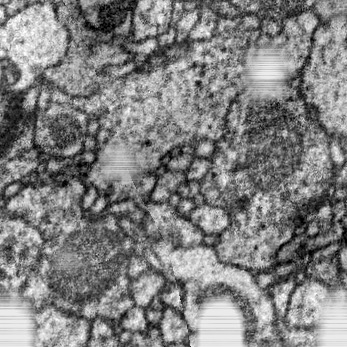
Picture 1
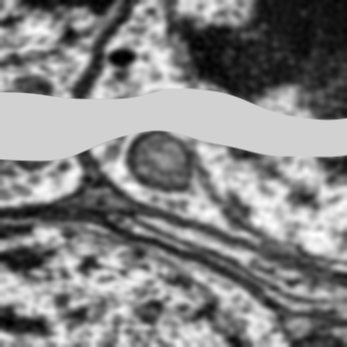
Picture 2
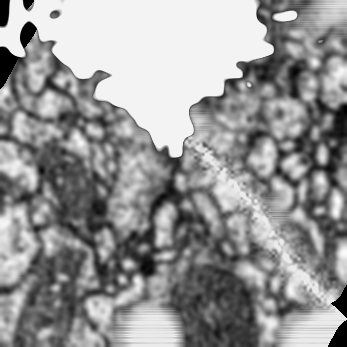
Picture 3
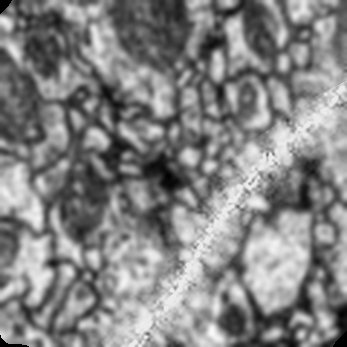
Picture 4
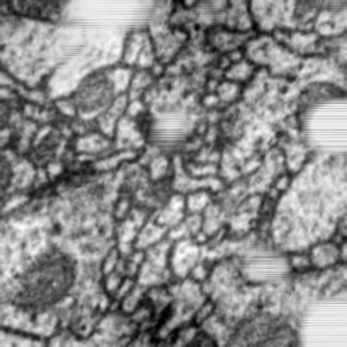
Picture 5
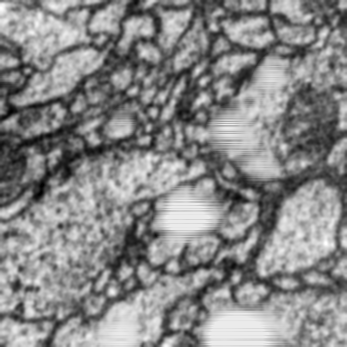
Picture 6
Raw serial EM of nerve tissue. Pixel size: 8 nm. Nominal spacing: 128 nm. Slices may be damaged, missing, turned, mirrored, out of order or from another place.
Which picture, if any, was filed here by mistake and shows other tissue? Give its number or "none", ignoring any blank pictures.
2

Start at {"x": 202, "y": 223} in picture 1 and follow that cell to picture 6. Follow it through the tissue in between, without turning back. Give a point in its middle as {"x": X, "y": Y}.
{"x": 234, "y": 226}

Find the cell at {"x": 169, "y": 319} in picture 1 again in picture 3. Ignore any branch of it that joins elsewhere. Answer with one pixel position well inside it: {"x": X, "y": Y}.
{"x": 283, "y": 191}

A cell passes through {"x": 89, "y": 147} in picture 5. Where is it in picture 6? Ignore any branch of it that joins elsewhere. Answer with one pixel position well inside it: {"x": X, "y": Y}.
{"x": 119, "y": 128}

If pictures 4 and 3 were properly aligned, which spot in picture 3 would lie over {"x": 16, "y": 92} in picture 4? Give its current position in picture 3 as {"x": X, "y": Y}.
{"x": 59, "y": 318}

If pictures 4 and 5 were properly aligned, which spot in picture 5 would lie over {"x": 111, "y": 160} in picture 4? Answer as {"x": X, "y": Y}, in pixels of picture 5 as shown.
{"x": 99, "y": 134}

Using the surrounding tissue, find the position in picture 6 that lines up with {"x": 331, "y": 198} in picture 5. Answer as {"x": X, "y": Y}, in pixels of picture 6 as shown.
{"x": 323, "y": 210}

